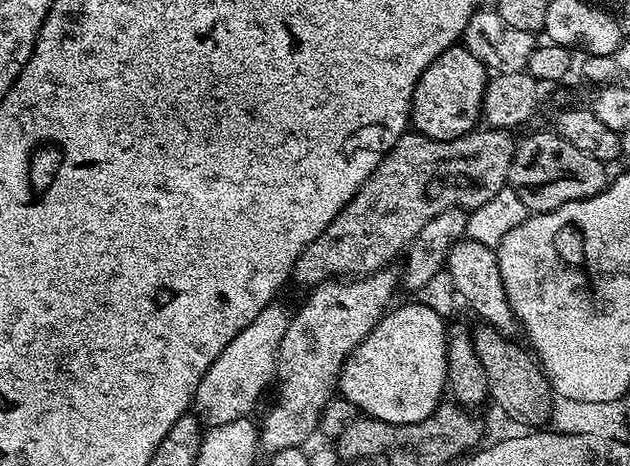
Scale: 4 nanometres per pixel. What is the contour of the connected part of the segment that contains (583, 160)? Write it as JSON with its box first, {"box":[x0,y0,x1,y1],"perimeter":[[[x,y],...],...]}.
{"box":[509,132,609,213],"perimeter":[[[535,132],[516,143],[509,184],[519,200],[525,202],[528,213],[552,212],[563,204],[602,192],[609,183],[607,168],[608,165],[593,158],[593,154],[585,154],[585,150],[577,150],[573,142],[565,142],[558,132]]]}

